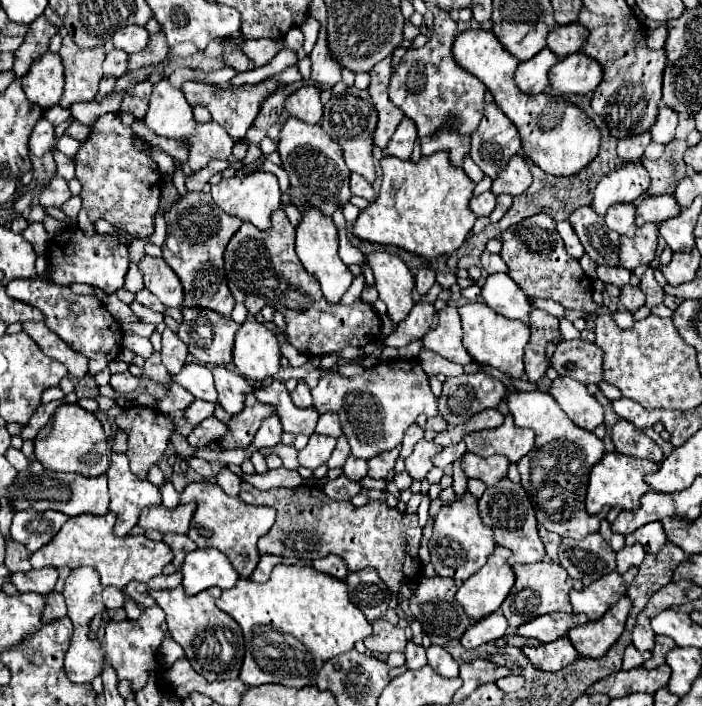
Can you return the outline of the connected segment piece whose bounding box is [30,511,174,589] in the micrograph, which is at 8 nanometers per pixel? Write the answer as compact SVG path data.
M114 513L106 515L76 515L68 519L62 529L54 535L50 545L44 545L38 553L30 557L30 563L34 569L40 567L80 567L80 565L90 565L100 573L102 585L112 585L112 587L126 587L130 581L150 581L152 577L158 577L164 569L164 565L172 563L174 553L164 541L152 541L146 535L124 535L118 537L114 535Z

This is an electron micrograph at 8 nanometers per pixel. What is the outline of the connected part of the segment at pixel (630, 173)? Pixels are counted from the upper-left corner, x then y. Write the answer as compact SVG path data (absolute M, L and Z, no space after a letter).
M624 163L598 183L594 193L594 211L604 215L614 203L632 203L646 193L648 185L650 175L642 163Z

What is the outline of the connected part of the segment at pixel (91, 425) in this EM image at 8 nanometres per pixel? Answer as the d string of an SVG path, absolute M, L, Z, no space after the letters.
M60 405L50 421L38 431L34 439L36 459L50 471L74 471L84 477L104 475L110 459L106 447L106 435L94 413L82 409L80 405Z

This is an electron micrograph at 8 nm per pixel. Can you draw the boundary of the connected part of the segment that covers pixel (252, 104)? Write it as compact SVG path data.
M274 75L262 83L256 83L256 85L234 85L230 89L222 89L222 87L216 87L210 83L186 81L182 85L182 91L190 105L204 105L210 111L212 121L222 125L232 135L232 139L242 139L246 135L246 131L250 129L254 117L258 115L262 99L266 97L266 93L272 93L278 87L278 83L282 83L282 79L278 79L278 75Z

